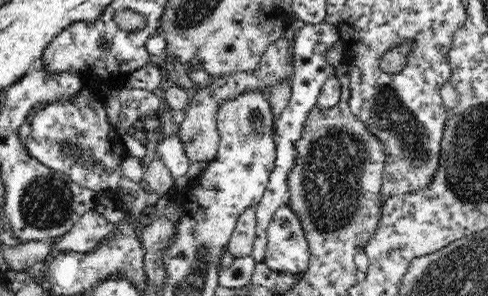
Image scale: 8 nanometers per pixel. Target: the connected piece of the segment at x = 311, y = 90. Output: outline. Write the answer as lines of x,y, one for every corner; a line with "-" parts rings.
324,20
317,25
305,25
296,35
293,42
292,67
294,67
294,74
292,74
290,79
290,99
277,120
277,131
275,134
278,140
275,142
277,153
274,170
271,172
267,190
264,191
262,198
256,204
256,230
251,255
257,263
263,262
263,258
266,256
267,230
275,210
278,210
279,206
282,206
283,203
289,200
288,188
290,188
290,185
288,185
288,175
297,157
296,141
303,137
303,124
306,122
310,109
316,105
318,94
322,90
322,84
326,82
326,78
330,74
334,74
334,69
326,64
326,55
323,52
328,51
336,43
340,42
339,39
340,33
338,33
337,25
330,25
328,21

